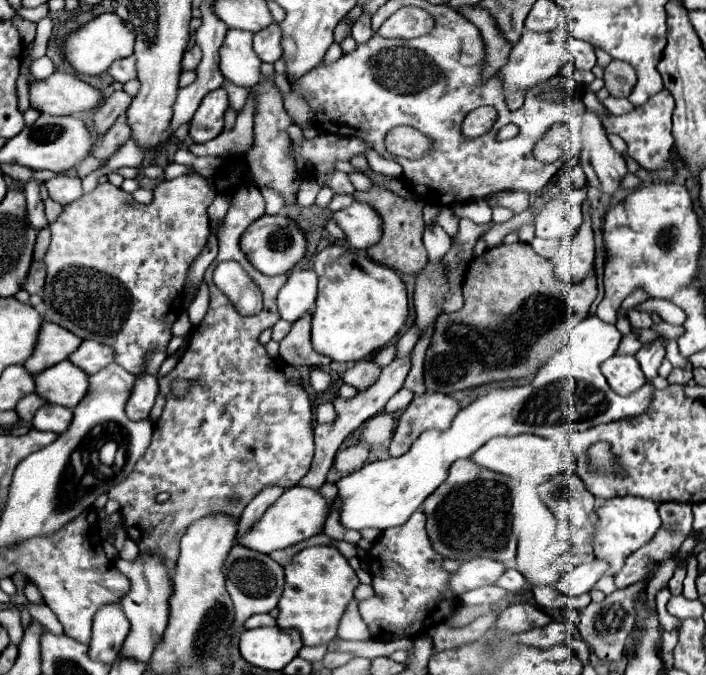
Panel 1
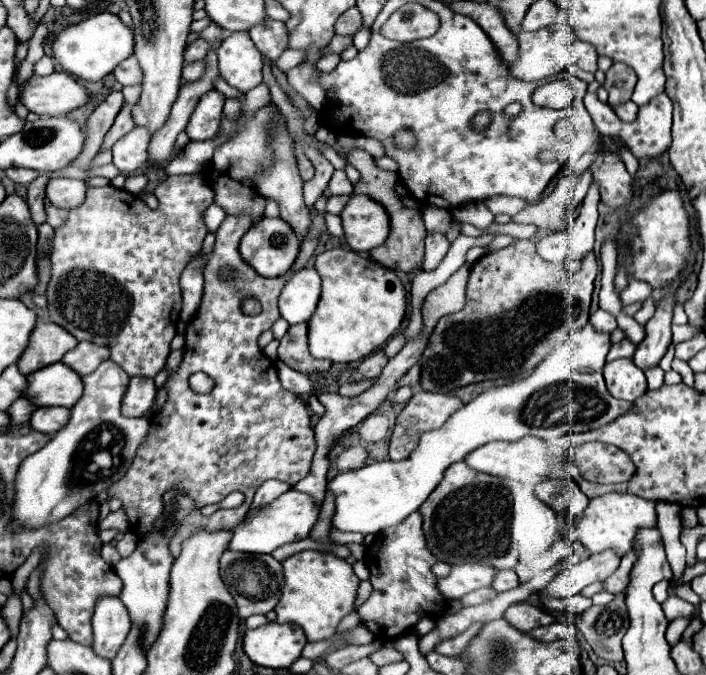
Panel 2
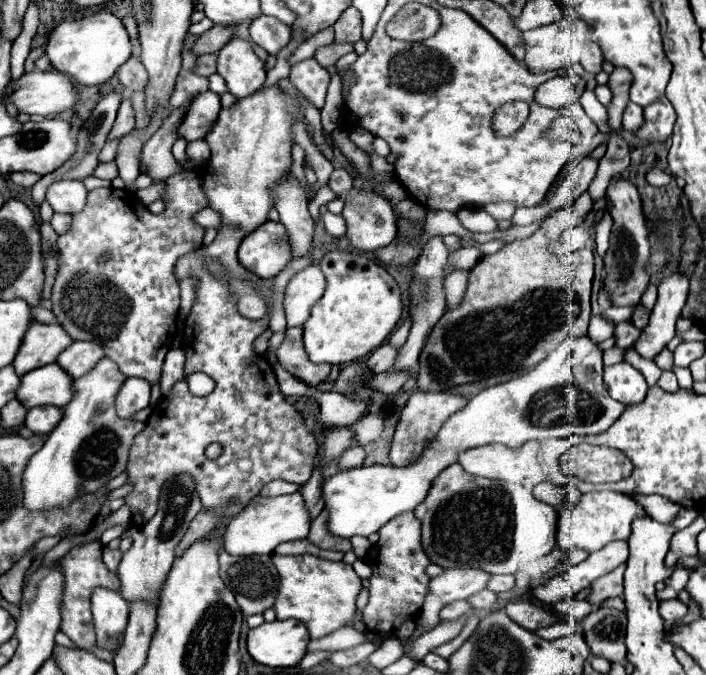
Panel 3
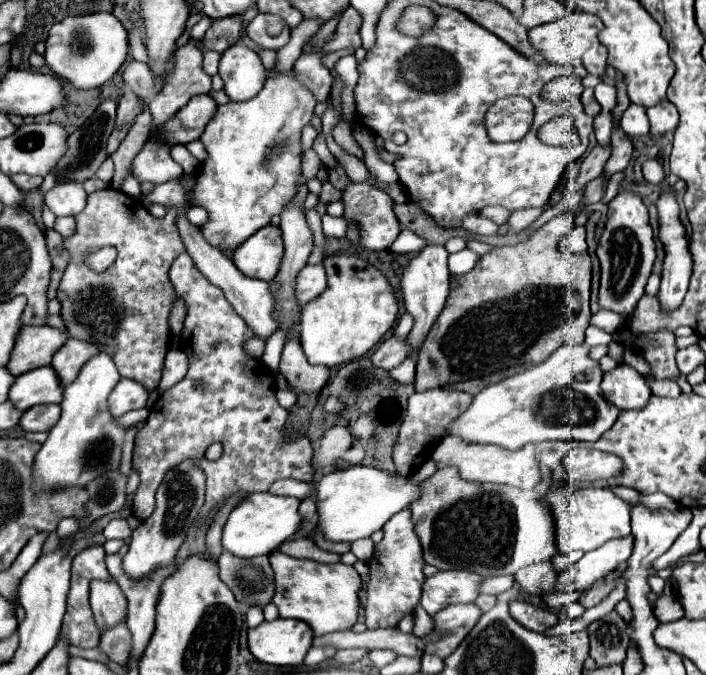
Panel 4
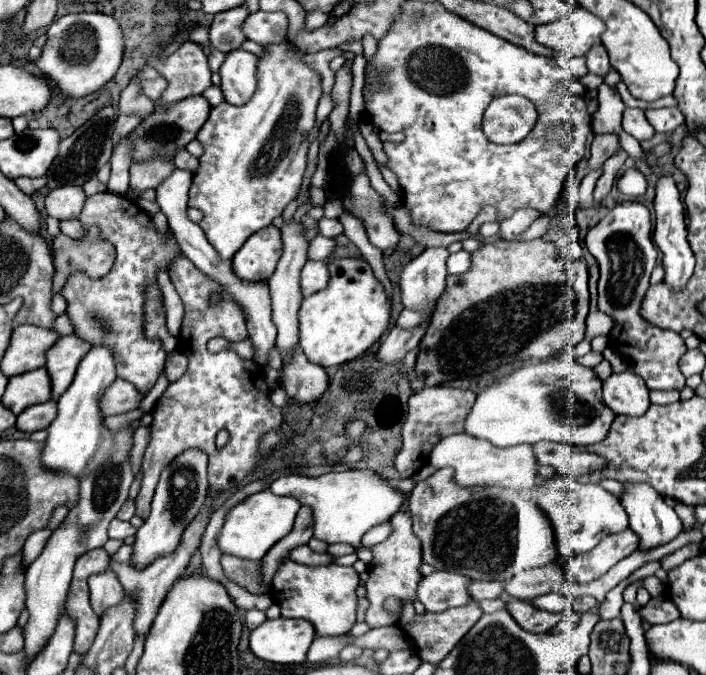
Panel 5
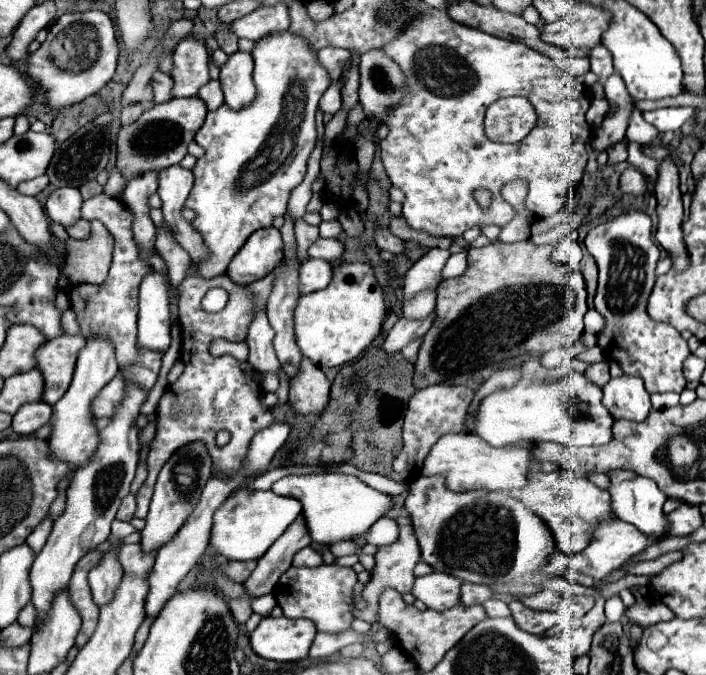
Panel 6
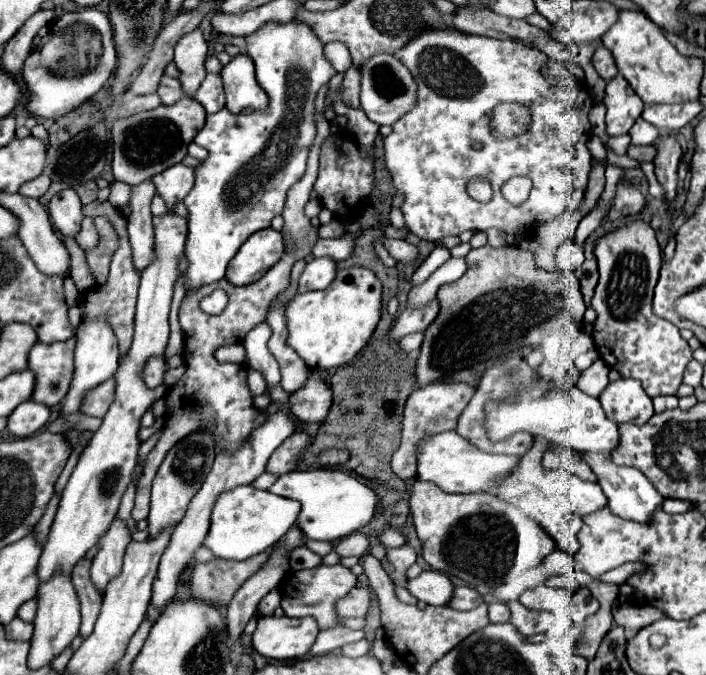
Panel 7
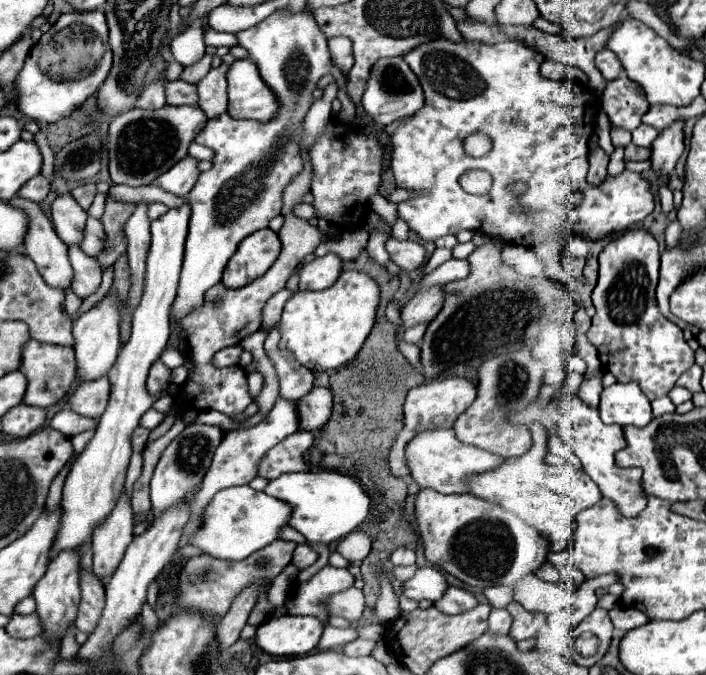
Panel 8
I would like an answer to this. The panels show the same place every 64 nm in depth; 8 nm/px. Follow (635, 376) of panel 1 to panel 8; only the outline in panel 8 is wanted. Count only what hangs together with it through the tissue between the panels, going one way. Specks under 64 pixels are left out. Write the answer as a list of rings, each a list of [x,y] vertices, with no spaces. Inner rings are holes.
[[[616,382],[600,394],[600,418],[606,424],[646,426],[652,420],[652,406],[636,382]]]

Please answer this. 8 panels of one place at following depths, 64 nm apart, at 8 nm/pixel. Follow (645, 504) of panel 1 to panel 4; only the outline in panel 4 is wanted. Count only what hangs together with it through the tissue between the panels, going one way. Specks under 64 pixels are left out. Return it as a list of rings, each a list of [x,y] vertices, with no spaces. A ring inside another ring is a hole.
[[[556,484],[554,490],[544,498],[544,502],[548,502],[556,518],[558,548],[564,554],[572,550],[590,552],[602,546],[606,540],[622,538],[630,534],[630,504],[618,498],[612,490],[584,488],[584,490],[566,492],[566,488]]]

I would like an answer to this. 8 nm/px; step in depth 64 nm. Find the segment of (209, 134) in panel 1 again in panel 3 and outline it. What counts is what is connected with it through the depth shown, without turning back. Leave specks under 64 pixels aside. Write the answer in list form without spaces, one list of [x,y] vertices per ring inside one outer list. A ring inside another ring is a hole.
[[[206,90],[200,96],[196,96],[190,104],[188,114],[184,116],[184,120],[180,124],[178,136],[186,138],[188,142],[206,138],[206,134],[210,132],[212,124],[218,118],[220,108],[222,108],[220,106],[220,96],[214,94],[212,90]]]

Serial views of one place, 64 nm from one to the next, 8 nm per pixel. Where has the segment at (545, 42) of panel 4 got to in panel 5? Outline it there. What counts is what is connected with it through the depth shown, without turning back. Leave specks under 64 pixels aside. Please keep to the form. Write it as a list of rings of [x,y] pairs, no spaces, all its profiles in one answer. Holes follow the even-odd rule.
[[[572,8],[570,14],[552,24],[536,26],[536,42],[562,54],[564,58],[584,56],[592,44],[600,42],[600,34],[604,32],[604,22],[592,12],[584,12],[584,8]]]

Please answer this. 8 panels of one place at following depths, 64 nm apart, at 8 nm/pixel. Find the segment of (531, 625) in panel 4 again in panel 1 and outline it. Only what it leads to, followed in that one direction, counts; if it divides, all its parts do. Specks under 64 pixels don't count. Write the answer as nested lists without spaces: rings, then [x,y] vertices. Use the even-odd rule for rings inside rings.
[[[512,604],[504,612],[500,612],[498,620],[494,622],[494,628],[516,634],[516,632],[532,630],[536,626],[546,626],[548,622],[550,622],[550,618],[542,610],[538,610],[530,604]]]

